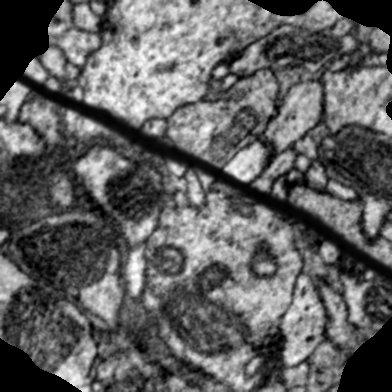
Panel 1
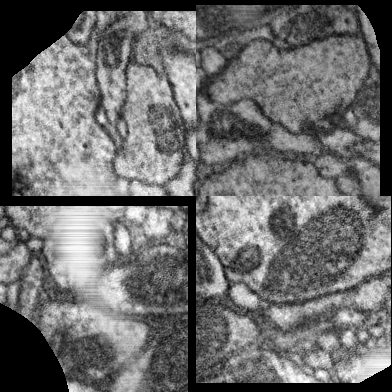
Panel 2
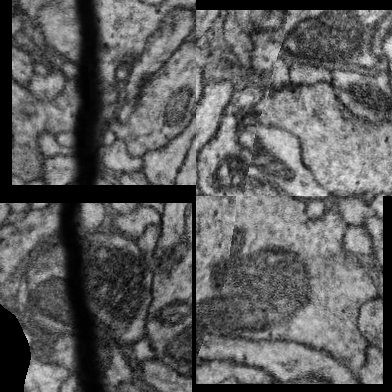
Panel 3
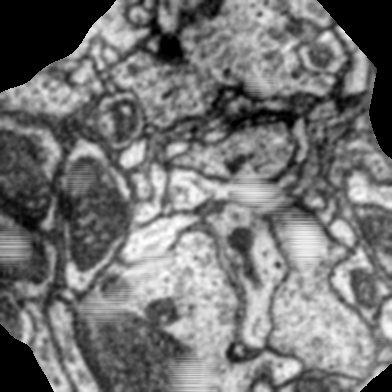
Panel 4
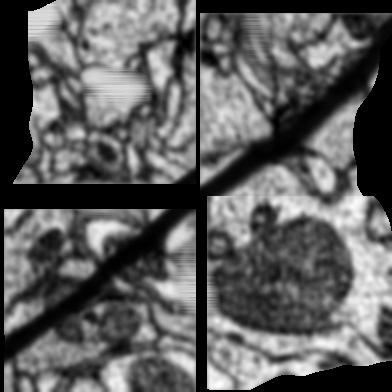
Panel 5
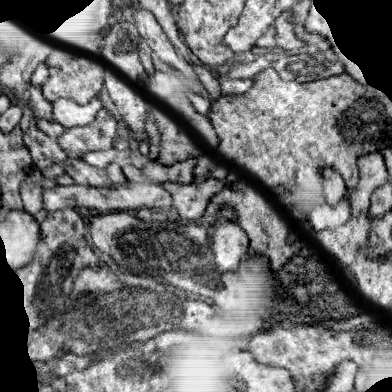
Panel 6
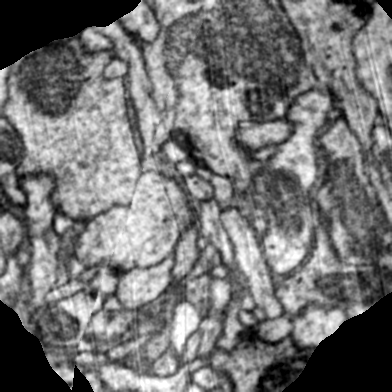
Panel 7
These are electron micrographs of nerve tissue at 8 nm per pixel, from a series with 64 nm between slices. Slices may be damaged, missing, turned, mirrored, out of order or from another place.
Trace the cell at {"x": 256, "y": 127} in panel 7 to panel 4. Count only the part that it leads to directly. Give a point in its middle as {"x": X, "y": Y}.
{"x": 150, "y": 242}

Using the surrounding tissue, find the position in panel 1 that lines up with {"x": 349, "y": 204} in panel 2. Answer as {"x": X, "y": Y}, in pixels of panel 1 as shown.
{"x": 263, "y": 328}

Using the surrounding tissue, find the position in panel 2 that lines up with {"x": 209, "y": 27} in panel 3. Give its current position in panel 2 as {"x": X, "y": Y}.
{"x": 140, "y": 25}

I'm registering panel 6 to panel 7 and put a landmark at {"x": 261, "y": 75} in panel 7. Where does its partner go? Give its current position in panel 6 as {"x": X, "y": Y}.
{"x": 287, "y": 278}

